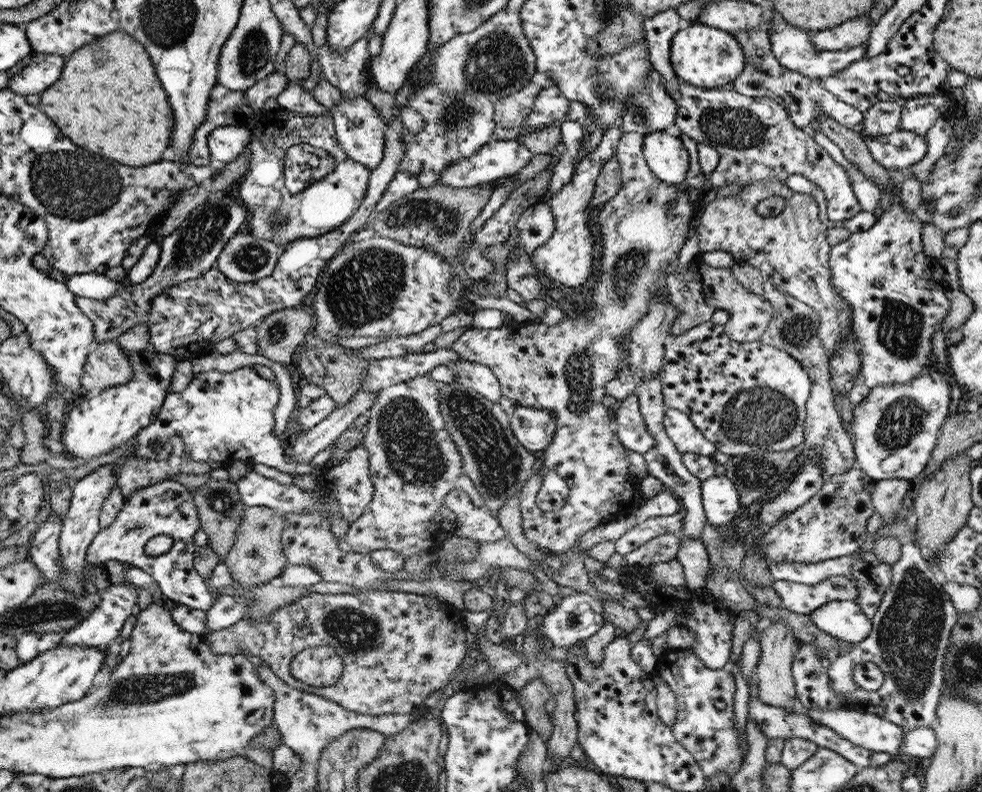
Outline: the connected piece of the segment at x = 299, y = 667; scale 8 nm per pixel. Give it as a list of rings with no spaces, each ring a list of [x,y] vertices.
[[[330,646],[306,647],[292,662],[293,675],[298,680],[317,687],[336,684],[342,675],[342,669],[342,656]]]

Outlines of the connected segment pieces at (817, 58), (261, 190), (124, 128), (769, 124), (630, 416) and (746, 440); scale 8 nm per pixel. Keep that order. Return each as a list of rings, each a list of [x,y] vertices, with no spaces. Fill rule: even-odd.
[[[780,15],[778,19],[774,19],[771,23],[769,38],[772,52],[776,55],[776,59],[780,61],[780,65],[803,74],[807,78],[820,77],[821,80],[836,75],[838,71],[846,69],[846,67],[857,60],[863,59],[865,57],[866,48],[868,48],[868,45],[864,43],[859,47],[842,49],[841,51],[816,50],[806,30],[791,26],[787,22],[782,22]]]
[[[279,105],[274,110],[262,113],[258,118],[259,125],[251,130],[253,137],[247,149],[250,156],[248,169],[235,186],[242,203],[248,207],[248,218],[241,231],[286,247],[298,238],[323,236],[342,227],[357,212],[362,199],[368,194],[371,172],[342,148],[337,140],[333,116],[302,116]],[[300,143],[326,150],[334,157],[336,168],[322,180],[294,195],[289,193],[285,185],[283,161],[286,151]]]
[[[117,31],[88,46],[78,56],[65,58],[62,80],[41,93],[39,106],[82,148],[134,167],[160,162],[170,144],[174,112],[168,104],[168,94],[156,78],[145,45]]]
[[[680,84],[680,88],[680,94],[675,97],[678,110],[674,124],[678,126],[682,134],[690,136],[698,145],[712,146],[720,154],[719,164],[708,176],[709,185],[719,189],[721,186],[724,187],[733,182],[740,184],[740,188],[742,188],[748,183],[772,179],[773,176],[786,182],[790,174],[801,174],[824,190],[828,200],[827,215],[830,220],[846,220],[862,211],[862,205],[858,203],[845,168],[840,166],[828,154],[828,151],[812,138],[812,135],[792,122],[784,106],[770,97],[750,97],[740,94],[736,90],[701,89],[684,84]]]
[[[637,393],[618,401],[616,426],[615,434],[624,448],[643,455],[656,446],[656,439],[650,433],[644,415],[640,413]]]
[[[708,321],[667,341],[661,378],[665,406],[688,414],[704,437],[730,457],[746,454],[754,449],[787,451],[799,448],[804,442],[806,402],[812,383],[798,360],[782,349],[760,340],[736,342],[729,337],[728,327]]]

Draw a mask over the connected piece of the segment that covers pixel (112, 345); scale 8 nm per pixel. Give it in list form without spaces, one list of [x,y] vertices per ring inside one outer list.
[[[116,340],[96,344],[89,354],[81,385],[91,394],[96,394],[102,389],[129,382],[133,376],[129,359],[130,352],[120,348]]]

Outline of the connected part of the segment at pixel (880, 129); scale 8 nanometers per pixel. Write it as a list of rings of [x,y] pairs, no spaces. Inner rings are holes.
[[[897,97],[895,101],[876,101],[864,113],[862,120],[862,132],[859,134],[888,135],[899,129],[902,114],[902,106],[909,98]]]

